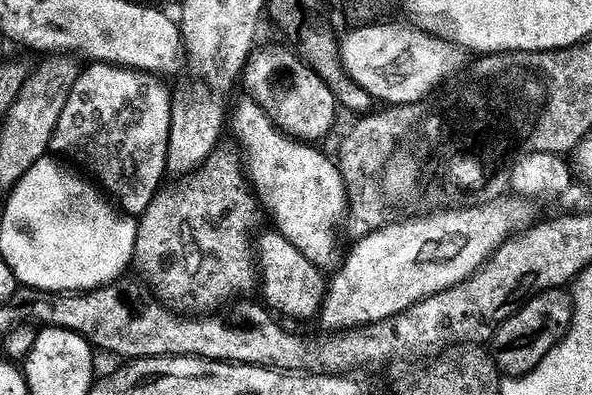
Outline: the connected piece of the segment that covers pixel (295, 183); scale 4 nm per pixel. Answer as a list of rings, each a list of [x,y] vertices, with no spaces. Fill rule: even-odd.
[[[244,98],[243,102],[241,102],[235,109],[235,113],[231,115],[231,131],[233,127],[233,133],[241,147],[241,151],[243,153],[243,159],[245,161],[245,169],[247,173],[245,172],[246,178],[250,179],[251,185],[260,201],[260,203],[265,207],[266,211],[273,216],[273,219],[275,221],[274,228],[276,229],[276,232],[279,232],[287,240],[289,240],[305,257],[307,257],[308,261],[310,261],[312,264],[323,267],[324,264],[331,260],[333,257],[333,225],[337,221],[337,215],[341,215],[344,213],[346,214],[346,211],[348,210],[348,191],[345,188],[345,179],[342,177],[342,173],[340,169],[338,168],[338,164],[334,162],[334,160],[330,157],[330,159],[323,153],[321,153],[321,149],[317,148],[316,146],[313,146],[312,144],[306,144],[306,143],[300,143],[297,139],[290,138],[289,135],[283,134],[278,128],[275,126],[275,124],[271,121],[269,117],[266,115],[266,111],[259,106],[256,102],[254,102],[250,98]],[[279,141],[283,143],[283,153],[279,149],[275,149],[271,151],[267,146],[269,146],[271,143]]]

